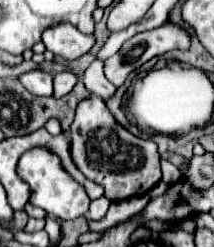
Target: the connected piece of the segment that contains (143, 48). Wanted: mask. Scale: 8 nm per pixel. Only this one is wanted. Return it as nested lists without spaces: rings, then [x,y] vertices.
[[[164,24],[156,30],[142,32],[130,38],[116,52],[116,56],[104,62],[104,74],[118,88],[126,82],[128,74],[132,74],[136,68],[140,68],[150,58],[160,56],[174,48],[186,50],[188,46],[190,46],[190,36],[186,34],[184,28],[174,26],[174,24]]]

